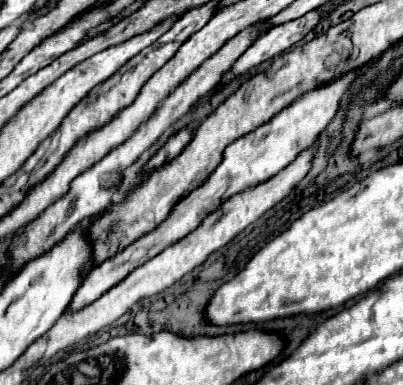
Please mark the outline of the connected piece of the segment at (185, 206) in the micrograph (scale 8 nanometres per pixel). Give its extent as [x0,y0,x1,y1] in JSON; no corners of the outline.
[68,70,362,310]

